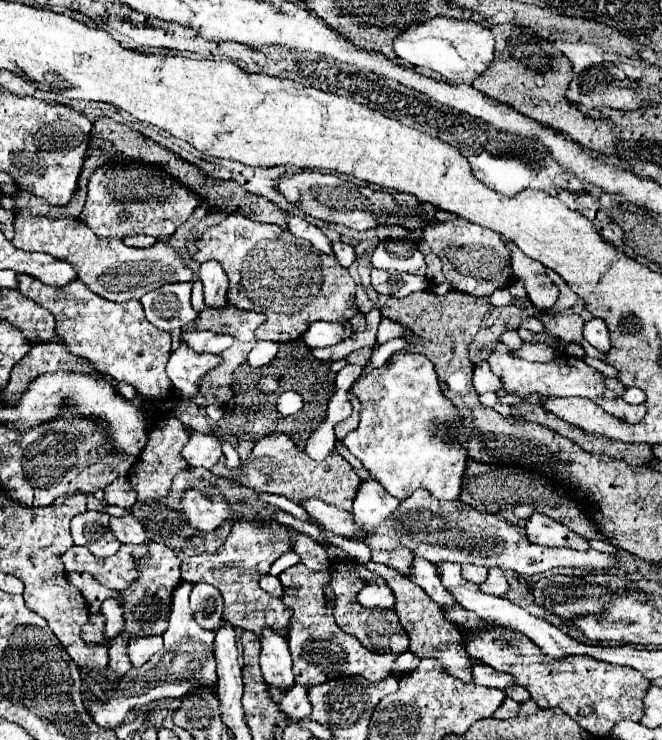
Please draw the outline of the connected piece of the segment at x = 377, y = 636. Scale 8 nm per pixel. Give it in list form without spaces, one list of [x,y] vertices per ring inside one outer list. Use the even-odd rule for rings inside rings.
[[[333,561],[331,567],[331,589],[335,593],[335,621],[337,625],[355,635],[363,647],[367,647],[369,651],[375,653],[405,653],[409,649],[409,637],[403,631],[403,625],[399,623],[399,617],[395,615],[393,609],[379,609],[379,611],[371,611],[369,607],[359,607],[359,603],[355,603],[355,595],[357,591],[361,591],[363,587],[367,587],[365,581],[359,579],[357,571],[353,565],[349,565],[347,561]]]

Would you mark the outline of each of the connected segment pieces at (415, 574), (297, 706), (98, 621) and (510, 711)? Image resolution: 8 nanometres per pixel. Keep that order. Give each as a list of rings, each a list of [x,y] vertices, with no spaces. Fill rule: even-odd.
[[[417,555],[413,559],[415,559],[415,563],[411,563],[409,579],[413,583],[417,583],[441,607],[449,607],[451,603],[455,603],[455,597],[441,583],[439,567],[427,559],[419,559]]]
[[[295,683],[295,687],[291,687],[291,691],[287,691],[279,703],[281,711],[287,715],[287,717],[293,717],[293,719],[305,719],[309,713],[311,713],[311,703],[307,699],[307,689],[309,687],[303,687],[301,683]]]
[[[91,615],[89,621],[85,623],[83,631],[81,631],[81,637],[89,643],[109,643],[105,637],[103,637],[103,615]]]
[[[507,697],[503,703],[501,703],[501,707],[495,711],[495,719],[511,719],[513,715],[517,715],[519,713],[519,703],[517,701],[513,701],[511,697]]]

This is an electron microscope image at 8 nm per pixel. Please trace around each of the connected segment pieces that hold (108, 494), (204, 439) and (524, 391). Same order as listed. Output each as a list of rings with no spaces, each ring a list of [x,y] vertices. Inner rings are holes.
[[[127,477],[115,479],[111,485],[103,489],[105,493],[105,503],[107,505],[117,505],[117,507],[133,507],[137,501],[137,493],[131,489]]]
[[[191,431],[189,435],[191,439],[183,447],[183,457],[191,467],[211,469],[223,457],[221,439],[207,433],[199,433],[199,431]]]
[[[495,341],[487,347],[487,363],[497,377],[503,379],[503,388],[511,394],[520,397],[527,397],[531,393],[541,393],[547,397],[589,397],[595,399],[605,393],[605,385],[601,381],[601,373],[589,367],[583,359],[571,357],[571,355],[561,355],[559,363],[529,363],[523,359],[517,359],[511,355],[511,349],[505,345],[501,346],[500,341]]]

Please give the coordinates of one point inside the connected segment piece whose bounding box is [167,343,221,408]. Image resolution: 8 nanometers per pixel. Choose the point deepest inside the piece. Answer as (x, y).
(186, 368)

